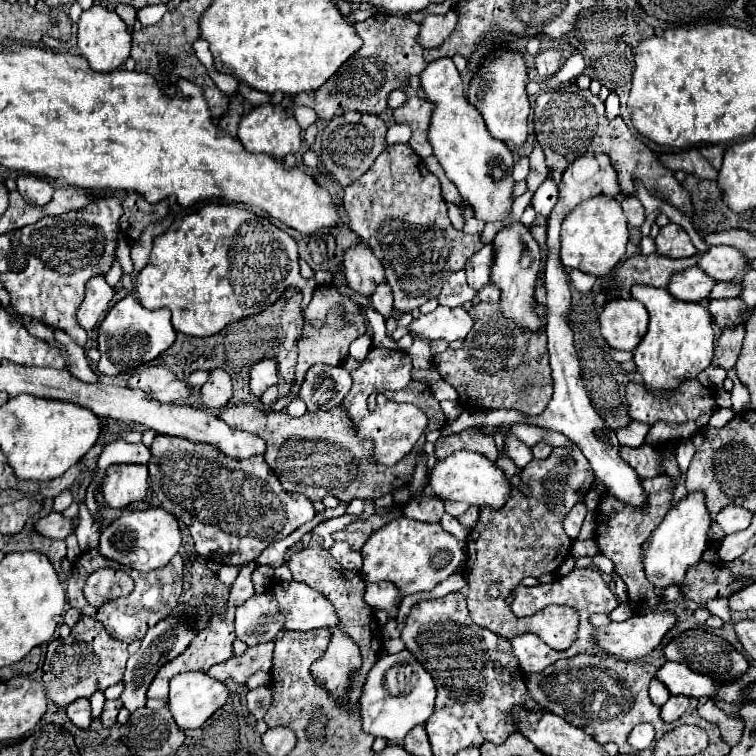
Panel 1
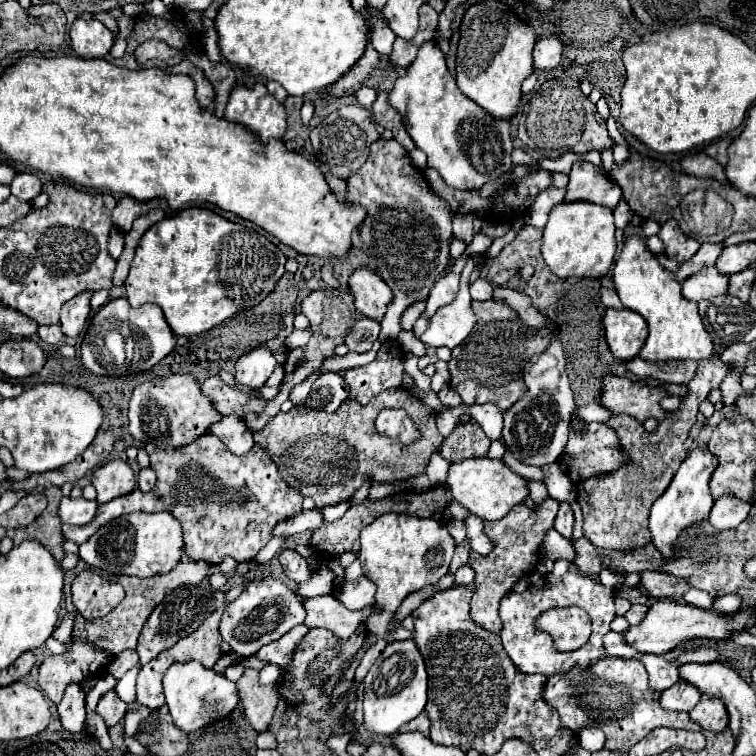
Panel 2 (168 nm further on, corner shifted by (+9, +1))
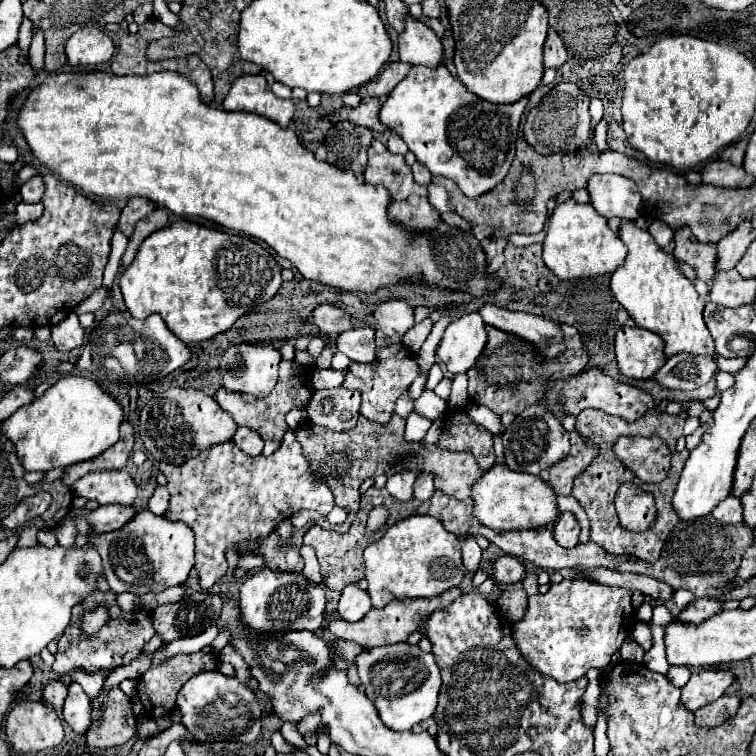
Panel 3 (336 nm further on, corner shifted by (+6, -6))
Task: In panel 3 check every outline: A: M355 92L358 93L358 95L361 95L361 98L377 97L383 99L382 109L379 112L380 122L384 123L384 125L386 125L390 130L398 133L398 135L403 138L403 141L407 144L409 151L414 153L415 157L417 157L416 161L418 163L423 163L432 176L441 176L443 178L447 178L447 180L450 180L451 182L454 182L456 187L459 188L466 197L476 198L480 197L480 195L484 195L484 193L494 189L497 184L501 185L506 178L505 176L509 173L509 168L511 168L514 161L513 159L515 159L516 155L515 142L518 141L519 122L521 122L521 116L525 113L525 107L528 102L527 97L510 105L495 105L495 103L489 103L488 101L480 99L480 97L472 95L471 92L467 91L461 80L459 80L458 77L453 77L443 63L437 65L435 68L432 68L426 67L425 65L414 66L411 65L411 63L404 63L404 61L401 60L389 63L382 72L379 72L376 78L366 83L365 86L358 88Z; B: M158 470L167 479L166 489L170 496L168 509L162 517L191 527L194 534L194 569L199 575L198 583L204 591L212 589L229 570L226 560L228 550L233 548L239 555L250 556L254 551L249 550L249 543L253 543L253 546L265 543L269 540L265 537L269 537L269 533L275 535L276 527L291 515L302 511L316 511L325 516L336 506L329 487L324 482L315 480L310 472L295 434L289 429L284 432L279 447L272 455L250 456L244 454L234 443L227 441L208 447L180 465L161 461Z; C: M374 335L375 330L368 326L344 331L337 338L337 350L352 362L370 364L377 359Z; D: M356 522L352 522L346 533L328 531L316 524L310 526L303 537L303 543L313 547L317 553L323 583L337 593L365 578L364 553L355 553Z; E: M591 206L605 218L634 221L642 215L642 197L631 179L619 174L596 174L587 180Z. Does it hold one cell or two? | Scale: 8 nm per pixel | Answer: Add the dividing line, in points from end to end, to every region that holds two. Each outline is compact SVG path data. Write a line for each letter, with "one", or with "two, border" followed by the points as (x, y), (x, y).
A: two, border (413, 65), (399, 82), (384, 99)
B: one
C: one
D: one
E: one

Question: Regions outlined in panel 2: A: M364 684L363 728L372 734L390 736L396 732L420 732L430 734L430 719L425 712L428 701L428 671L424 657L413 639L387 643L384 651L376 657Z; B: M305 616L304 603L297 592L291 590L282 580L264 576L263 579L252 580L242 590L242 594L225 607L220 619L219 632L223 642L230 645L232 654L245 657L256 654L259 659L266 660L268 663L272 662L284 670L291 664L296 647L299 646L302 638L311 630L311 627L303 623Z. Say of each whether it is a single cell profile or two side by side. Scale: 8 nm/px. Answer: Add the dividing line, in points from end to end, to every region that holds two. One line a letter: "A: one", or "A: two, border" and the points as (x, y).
A: two, border (424, 711), (406, 722), (399, 730)
B: two, border (303, 623), (295, 625), (278, 639), (266, 643), (255, 653)

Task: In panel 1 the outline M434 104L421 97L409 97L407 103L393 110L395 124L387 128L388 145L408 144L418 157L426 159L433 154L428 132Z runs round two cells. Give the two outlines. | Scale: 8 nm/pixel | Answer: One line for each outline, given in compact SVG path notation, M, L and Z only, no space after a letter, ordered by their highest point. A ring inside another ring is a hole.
M409 97L407 103L393 110L394 121L409 125L412 137L408 145L418 157L426 159L433 154L433 146L429 142L428 132L434 104L421 97Z
M395 124L387 128L386 140L388 145L392 144L408 144L411 140L412 132L409 125Z

